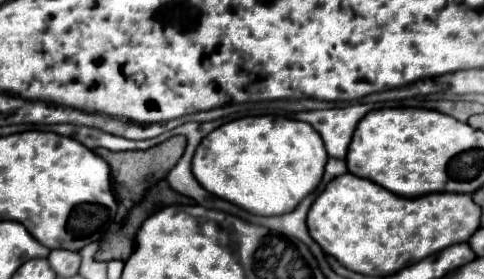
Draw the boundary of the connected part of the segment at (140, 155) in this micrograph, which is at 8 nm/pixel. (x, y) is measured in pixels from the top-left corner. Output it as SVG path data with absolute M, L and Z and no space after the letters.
M177 135L171 137L167 141L163 141L157 147L151 147L147 151L109 151L109 149L95 149L95 153L99 157L103 157L109 165L111 165L111 175L113 175L113 183L115 183L115 195L117 195L117 203L119 203L119 211L117 211L117 221L121 221L129 209L133 205L137 205L141 201L141 197L145 195L145 191L157 183L161 177L165 179L165 175L177 165L177 161L181 159L185 151L185 137Z

